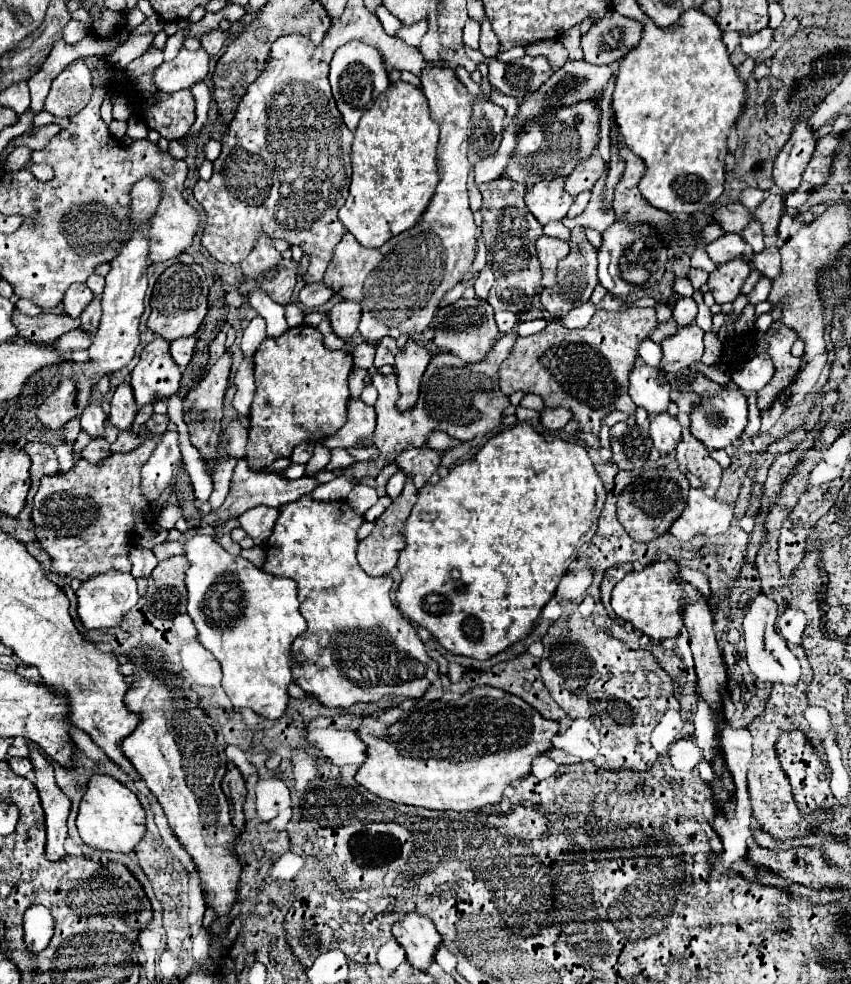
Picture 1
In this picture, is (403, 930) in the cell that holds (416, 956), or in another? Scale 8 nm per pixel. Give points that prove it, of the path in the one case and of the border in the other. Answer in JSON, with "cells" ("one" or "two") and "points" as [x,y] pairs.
{"cells":"one","points":[[422,947]]}

